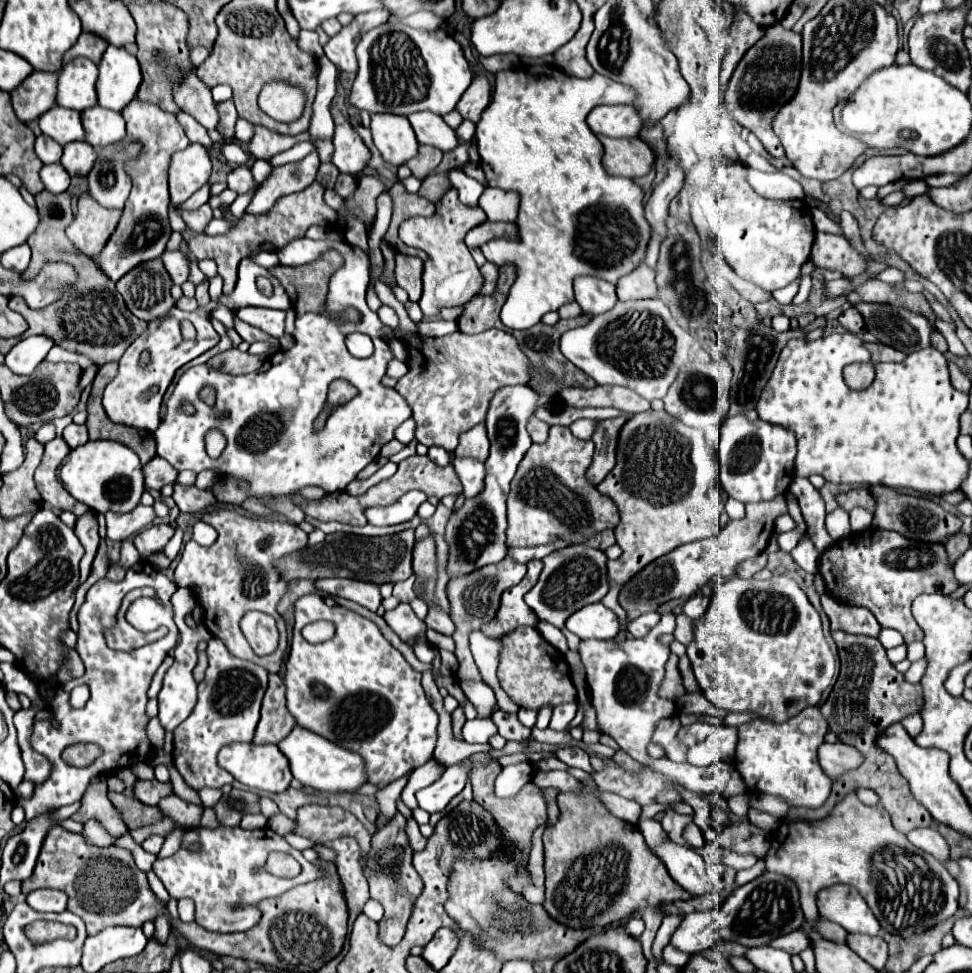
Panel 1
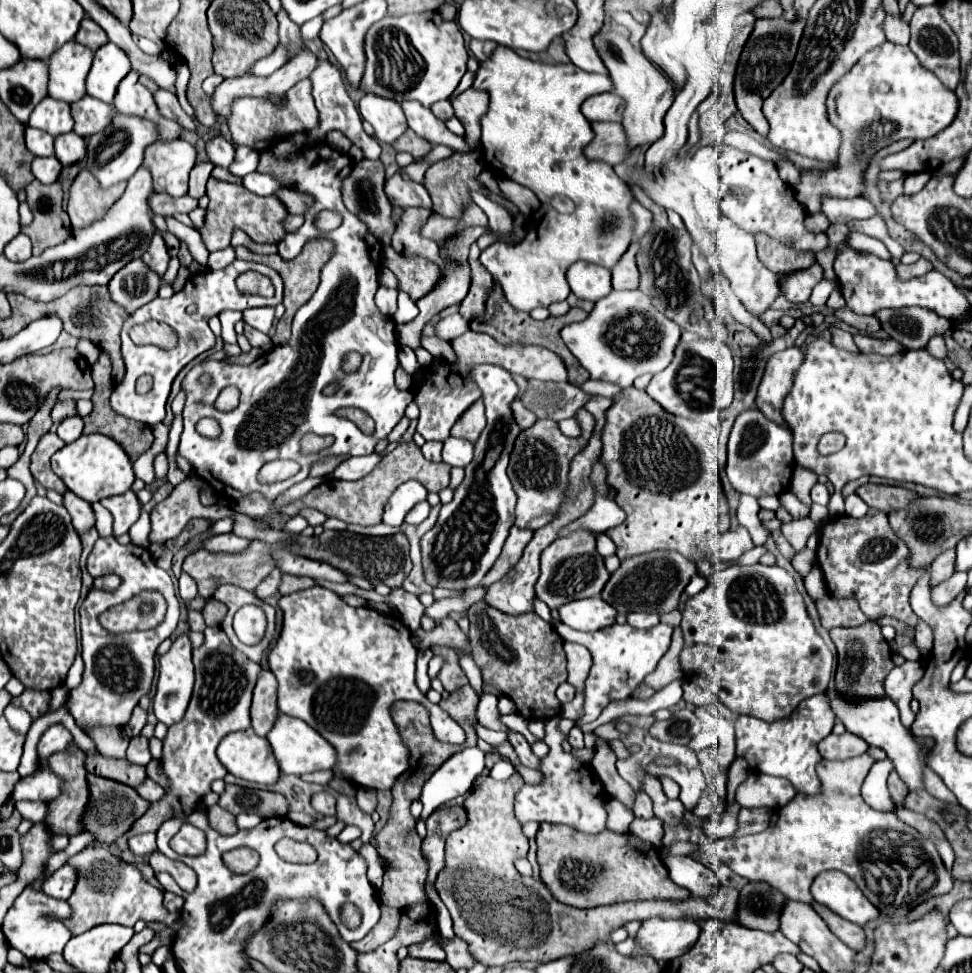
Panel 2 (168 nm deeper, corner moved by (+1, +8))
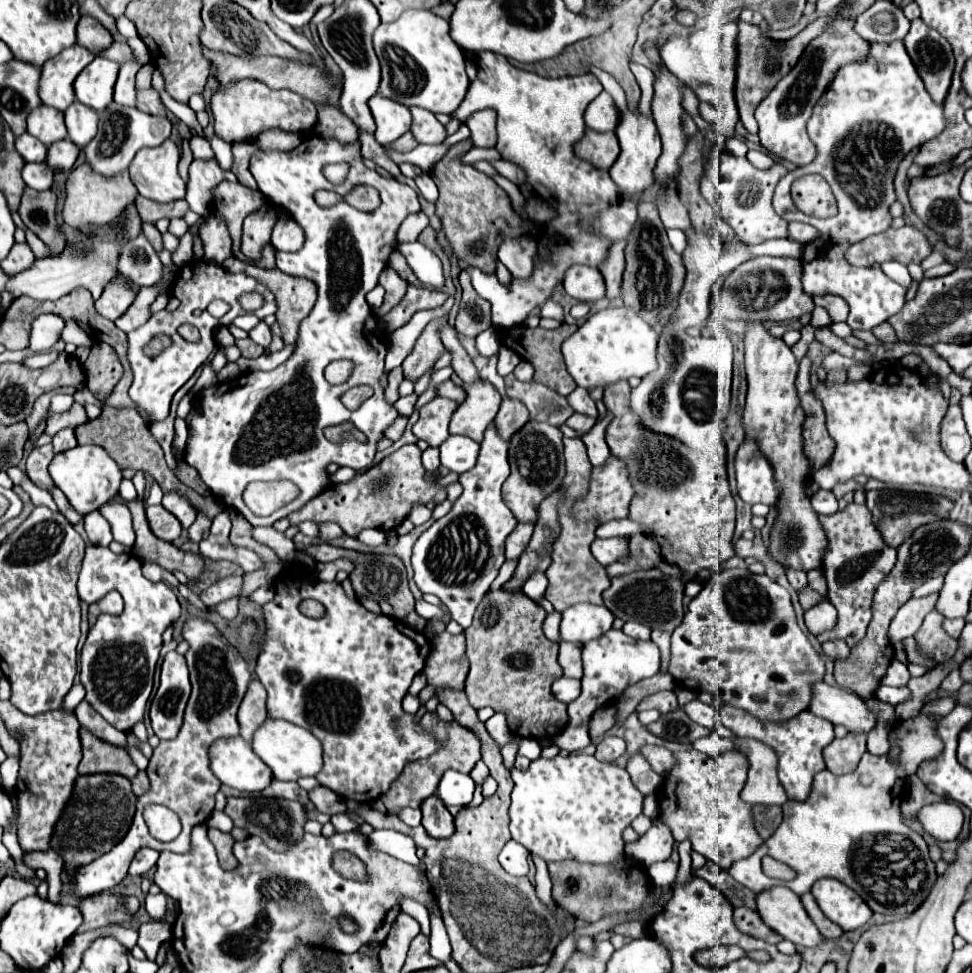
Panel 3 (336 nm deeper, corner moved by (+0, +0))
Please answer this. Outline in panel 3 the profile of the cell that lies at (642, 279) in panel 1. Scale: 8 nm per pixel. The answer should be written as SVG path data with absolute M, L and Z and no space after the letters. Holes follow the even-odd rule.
M617 240L613 242L613 246L609 248L609 256L607 260L601 264L599 272L605 278L605 286L607 286L607 298L619 298L621 296L621 278L623 278L623 270L625 270L625 240Z

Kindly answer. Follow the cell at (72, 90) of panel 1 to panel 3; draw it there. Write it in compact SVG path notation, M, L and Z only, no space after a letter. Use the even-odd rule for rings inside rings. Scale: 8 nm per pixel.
M73 44L65 48L55 58L47 60L41 70L41 82L39 82L39 96L41 102L47 106L53 106L57 110L65 110L75 100L73 82L77 74L93 60L95 56L79 46Z

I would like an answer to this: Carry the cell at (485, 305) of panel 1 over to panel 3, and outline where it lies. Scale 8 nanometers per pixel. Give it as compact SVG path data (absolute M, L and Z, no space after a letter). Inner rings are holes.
M561 324L559 328L555 330L545 330L545 328L527 328L527 326L513 326L513 328L495 328L497 334L499 334L499 340L501 344L505 344L507 348L511 348L515 354L519 354L523 360L531 362L535 366L535 380L549 386L551 390L559 392L561 396L567 396L571 394L577 384L573 382L571 374L567 372L565 368L565 360L563 360L563 354L561 354L561 344L565 338L569 338L575 330L577 330L577 324Z

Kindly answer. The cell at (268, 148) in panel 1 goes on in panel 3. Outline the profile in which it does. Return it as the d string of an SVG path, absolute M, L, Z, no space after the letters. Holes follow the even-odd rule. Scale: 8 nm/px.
M241 80L233 88L225 88L213 94L211 112L215 118L215 134L229 144L257 140L265 130L285 130L285 132L307 132L317 122L317 108L307 98L301 98L289 90L271 90L257 80Z

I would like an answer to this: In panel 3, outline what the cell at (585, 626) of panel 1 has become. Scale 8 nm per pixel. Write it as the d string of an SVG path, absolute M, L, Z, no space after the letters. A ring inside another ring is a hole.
M575 604L563 612L561 638L565 642L583 644L605 634L615 616L605 606L595 604Z

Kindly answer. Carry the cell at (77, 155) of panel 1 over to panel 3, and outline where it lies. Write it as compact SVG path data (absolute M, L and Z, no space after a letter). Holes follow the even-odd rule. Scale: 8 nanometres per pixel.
M69 138L59 140L55 144L49 146L47 150L47 164L55 170L55 172L69 172L79 156L81 148L73 146L73 142L69 142Z

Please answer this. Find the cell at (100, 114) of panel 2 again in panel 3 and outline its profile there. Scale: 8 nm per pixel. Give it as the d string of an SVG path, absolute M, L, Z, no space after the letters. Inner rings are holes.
M73 102L73 106L65 110L65 124L69 132L67 138L79 148L85 148L97 134L99 114L97 110L87 108L81 102Z

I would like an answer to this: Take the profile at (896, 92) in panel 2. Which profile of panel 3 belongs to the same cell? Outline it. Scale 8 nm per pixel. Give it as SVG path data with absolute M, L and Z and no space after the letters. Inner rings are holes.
M903 42L871 44L871 52L869 52L869 58L865 62L855 62L855 64L843 66L837 72L835 80L831 82L827 92L817 102L817 108L813 110L813 116L807 122L807 132L809 132L809 136L815 142L817 152L819 152L817 158L813 160L813 164L791 170L777 184L777 190L775 190L775 196L773 196L773 208L777 210L777 214L781 218L785 218L787 222L799 220L799 222L807 222L807 224L811 224L819 230L819 240L809 242L805 246L805 252L803 252L803 258L801 258L805 292L811 294L811 296L837 294L837 296L845 298L849 308L851 308L849 326L853 330L873 330L875 326L883 324L887 318L895 316L905 306L907 290L903 286L899 286L895 280L891 280L889 276L885 276L883 270L851 270L851 264L845 262L843 252L847 250L849 244L889 228L889 224L891 224L889 206L895 202L895 192L893 192L891 180L895 176L899 162L903 160L903 156L911 148L921 146L927 140L939 136L943 128L945 128L943 104L933 102L929 92L925 92L925 84L921 82L921 76L917 74L917 68L913 66ZM805 174L821 174L829 182L829 186L831 186L831 190L837 198L837 206L839 206L837 216L827 218L827 220L819 220L819 218L813 218L813 216L805 216L803 212L797 210L797 206L791 200L789 190L791 190L791 184Z

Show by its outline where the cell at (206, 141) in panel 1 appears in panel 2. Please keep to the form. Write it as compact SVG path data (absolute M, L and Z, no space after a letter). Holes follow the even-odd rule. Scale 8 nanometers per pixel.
M160 88L158 92L154 92L154 100L156 100L156 106L158 106L158 110L160 110L160 114L162 114L164 118L176 120L184 130L192 130L192 132L194 132L196 124L194 124L194 120L182 110L182 106L178 104L176 94Z

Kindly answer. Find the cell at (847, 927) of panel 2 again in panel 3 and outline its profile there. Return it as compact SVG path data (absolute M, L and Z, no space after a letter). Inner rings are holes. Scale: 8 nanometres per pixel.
M811 894L801 896L801 902L803 902L807 914L811 916L811 920L815 922L815 926L819 928L819 932L823 934L823 938L827 938L827 940L837 940L837 938L843 936L841 926L837 926L835 922L831 922L831 920L821 912L821 908L817 906L817 902L815 902L815 898L813 898Z

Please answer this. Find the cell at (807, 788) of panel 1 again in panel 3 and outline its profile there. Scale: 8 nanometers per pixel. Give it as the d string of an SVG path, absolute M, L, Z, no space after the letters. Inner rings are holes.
M723 706L721 708L721 720L723 724L735 732L741 738L753 738L759 740L763 744L767 744L769 748L775 750L777 754L777 774L781 784L785 786L785 792L791 800L805 800L811 792L811 784L813 784L813 776L821 770L825 770L825 762L821 756L821 750L831 744L833 736L833 724L825 718L817 718L815 714L811 714L809 710L797 714L795 718L783 722L783 724L773 724L773 722L759 722L757 718L749 716L747 712L741 712L737 708L731 706Z

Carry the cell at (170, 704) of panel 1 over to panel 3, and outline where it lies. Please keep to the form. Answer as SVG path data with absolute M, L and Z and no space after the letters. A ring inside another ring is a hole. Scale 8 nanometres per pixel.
M167 652L161 664L161 684L151 702L151 726L161 740L177 736L183 724L183 710L191 694L185 656Z

